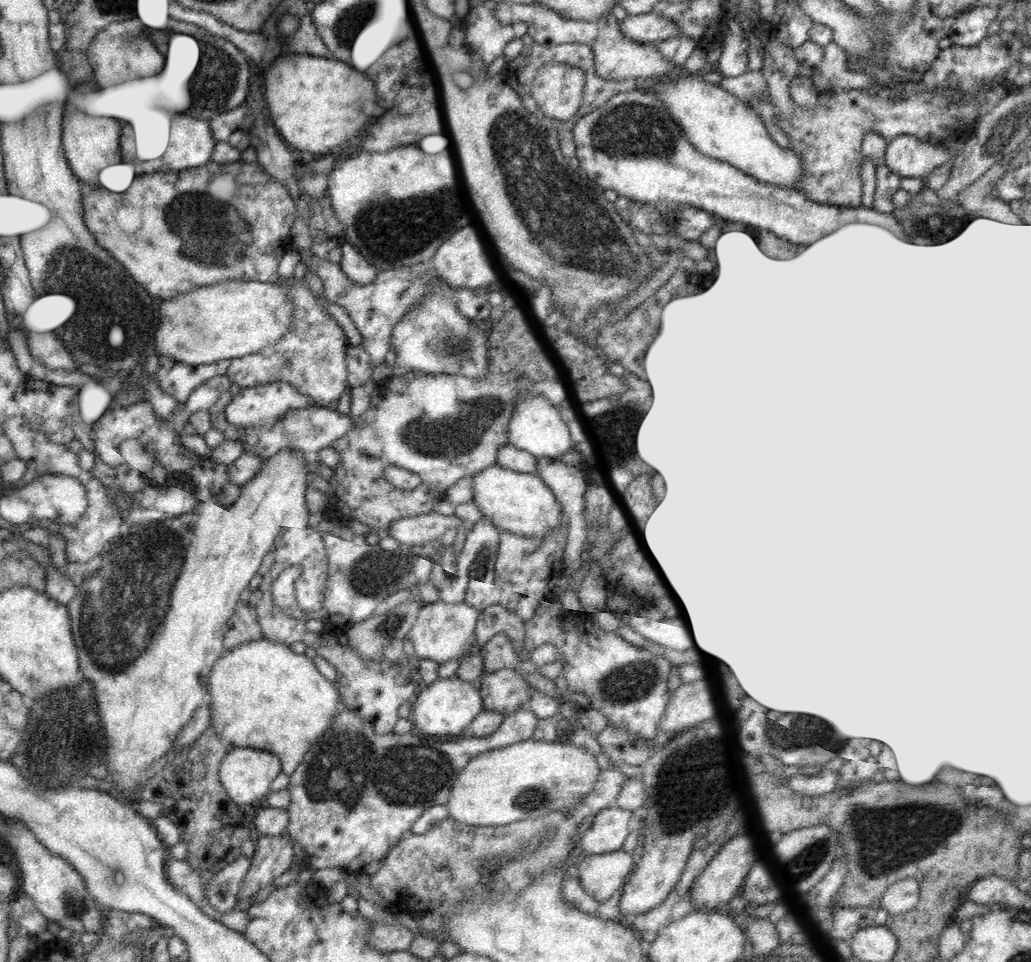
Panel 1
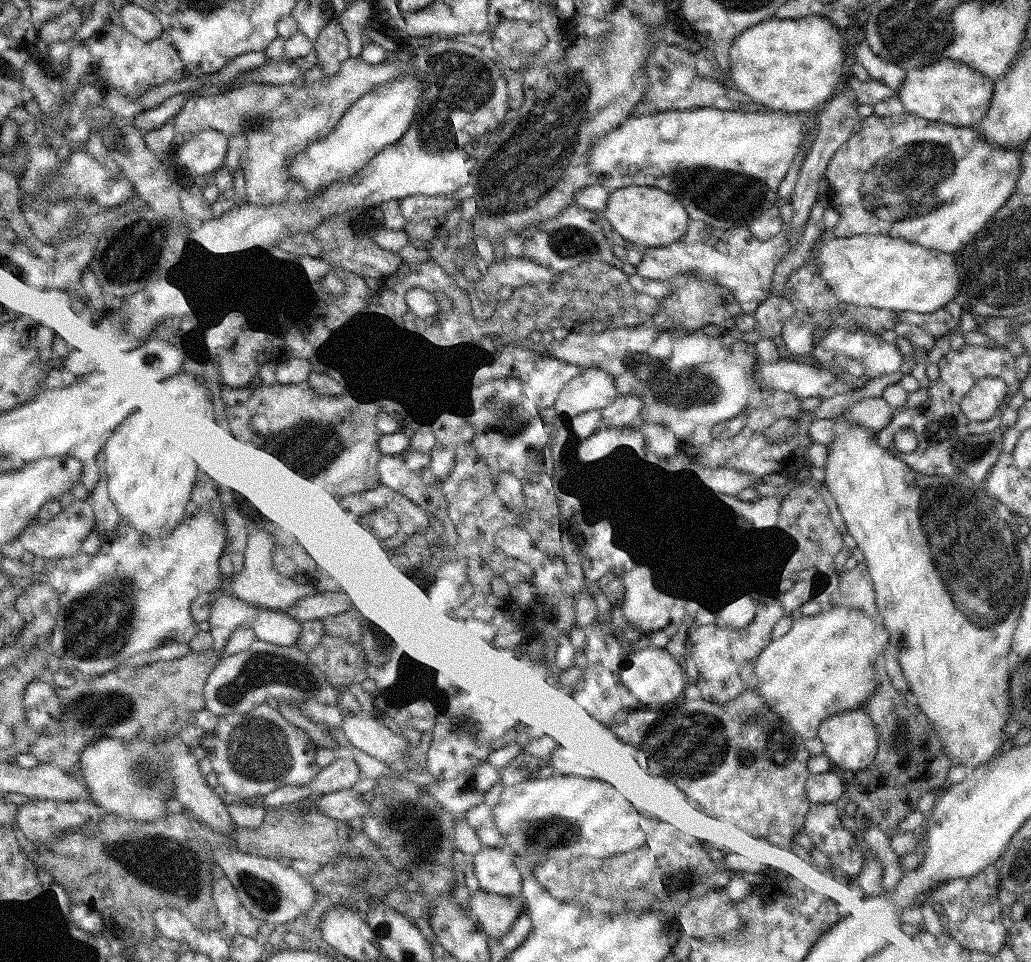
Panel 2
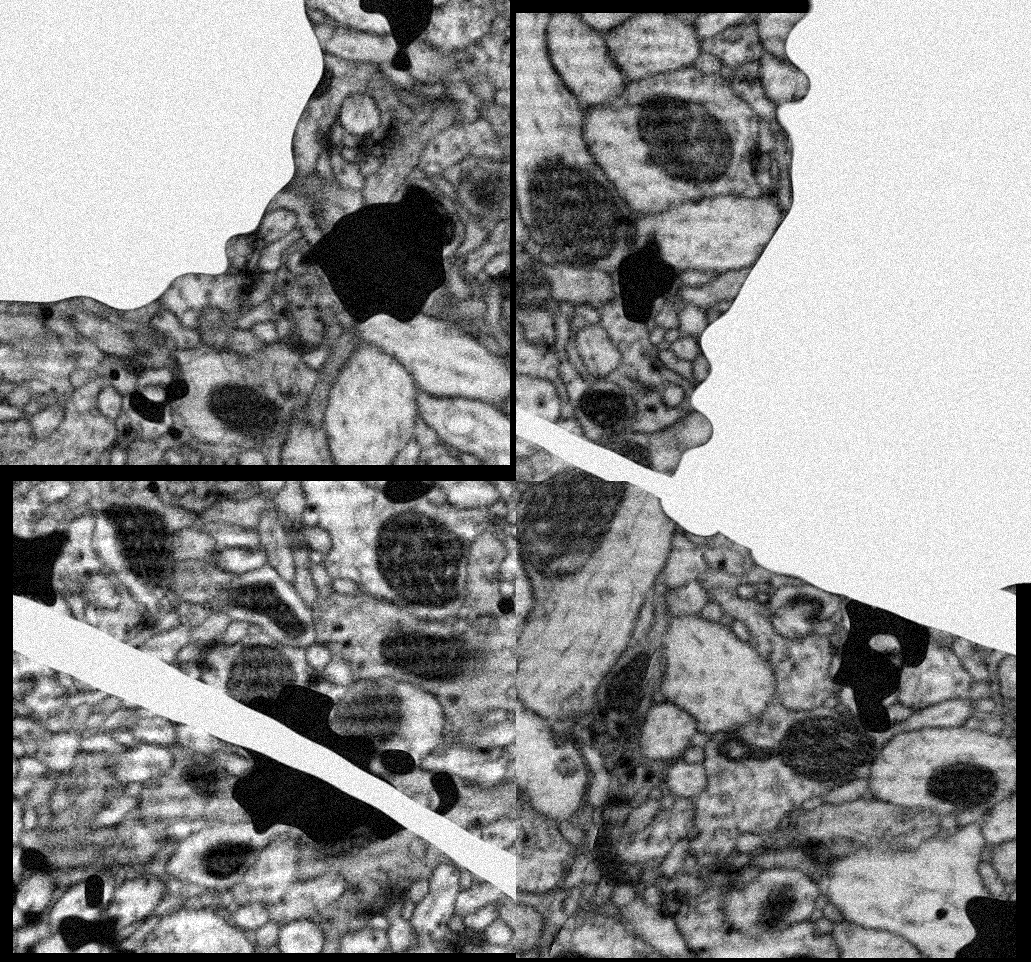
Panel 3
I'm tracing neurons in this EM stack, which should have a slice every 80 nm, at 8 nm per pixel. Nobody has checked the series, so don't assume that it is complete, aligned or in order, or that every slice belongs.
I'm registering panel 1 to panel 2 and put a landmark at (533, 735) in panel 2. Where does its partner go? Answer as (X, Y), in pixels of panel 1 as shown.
(560, 698)

